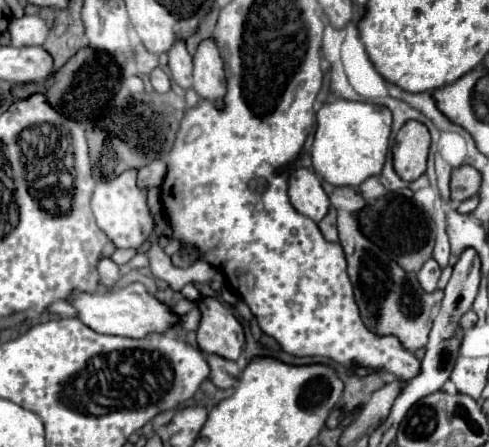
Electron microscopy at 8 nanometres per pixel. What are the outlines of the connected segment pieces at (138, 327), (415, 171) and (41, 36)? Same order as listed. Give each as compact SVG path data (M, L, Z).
M131 283L111 293L73 293L69 297L69 303L75 305L75 309L79 311L79 319L87 327L105 335L143 339L149 333L167 333L175 325L179 325L179 315L169 305L151 295L143 283Z
M407 121L399 129L393 145L393 165L401 179L415 181L425 173L427 167L431 135L429 129L419 121Z
M25 15L11 21L9 33L13 47L33 47L45 43L49 29L39 15Z

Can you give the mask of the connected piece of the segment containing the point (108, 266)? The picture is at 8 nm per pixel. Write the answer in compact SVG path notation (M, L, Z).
M101 259L97 263L97 271L99 271L99 277L101 277L101 285L107 291L111 291L119 281L119 267L111 259Z

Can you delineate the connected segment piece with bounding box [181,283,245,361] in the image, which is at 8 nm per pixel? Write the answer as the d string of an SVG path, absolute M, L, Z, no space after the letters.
M185 285L181 293L187 299L193 299L201 307L201 325L197 329L197 343L203 353L215 353L223 359L237 361L245 347L245 331L239 319L223 307L213 297L203 297L195 285Z

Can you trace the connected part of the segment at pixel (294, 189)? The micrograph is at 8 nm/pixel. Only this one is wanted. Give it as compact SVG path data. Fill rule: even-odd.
M297 167L289 175L289 201L301 215L313 221L321 221L331 205L317 175L305 167Z

